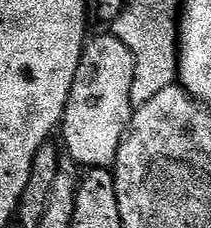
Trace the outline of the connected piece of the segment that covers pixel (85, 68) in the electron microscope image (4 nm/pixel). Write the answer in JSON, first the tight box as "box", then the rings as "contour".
{"box":[62,34,135,169],"contour":[[[114,34],[92,35],[83,45],[83,57],[77,66],[69,102],[63,111],[62,147],[76,165],[84,169],[111,168],[117,158],[117,150],[133,115],[131,95],[135,77],[135,59],[129,54],[129,46]]]}

